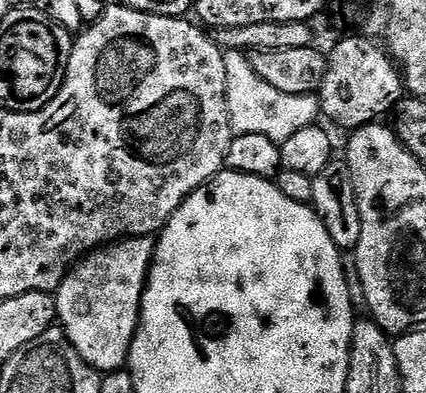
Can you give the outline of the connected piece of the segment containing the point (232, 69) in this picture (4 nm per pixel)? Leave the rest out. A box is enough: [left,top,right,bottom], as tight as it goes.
[223,50,320,143]

